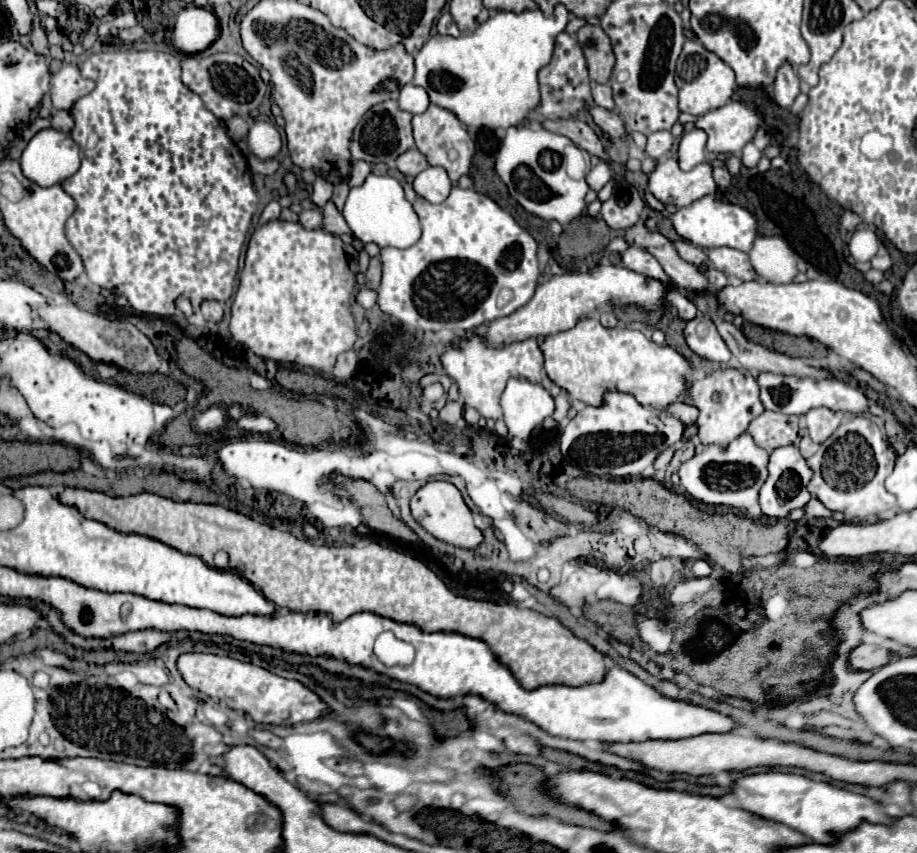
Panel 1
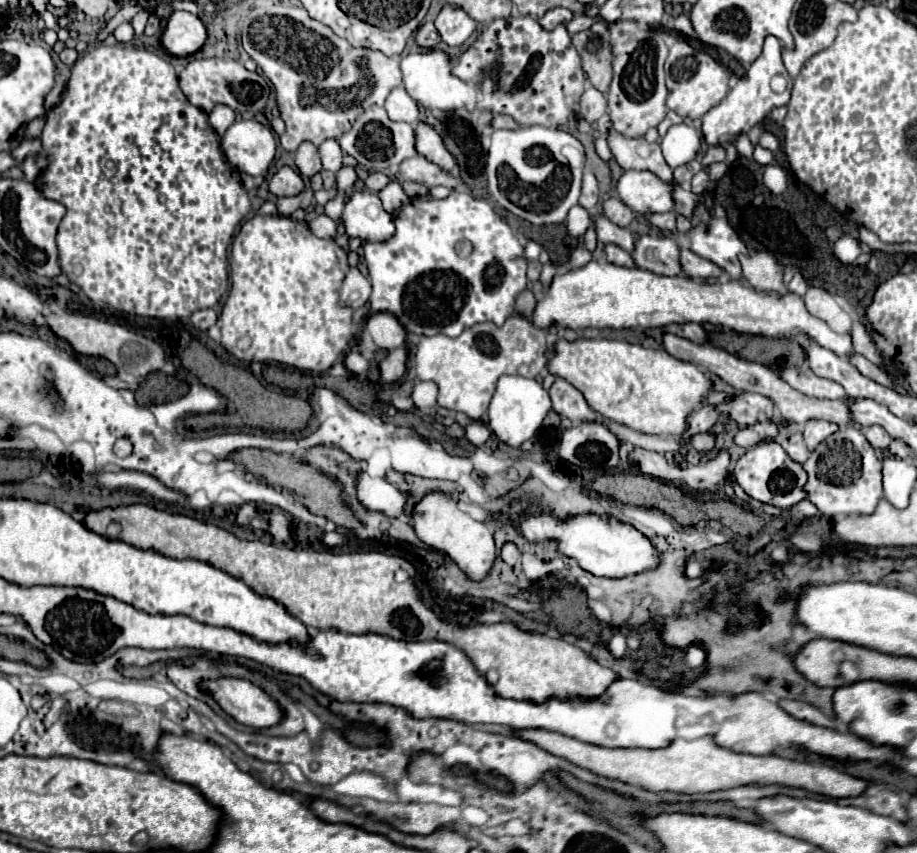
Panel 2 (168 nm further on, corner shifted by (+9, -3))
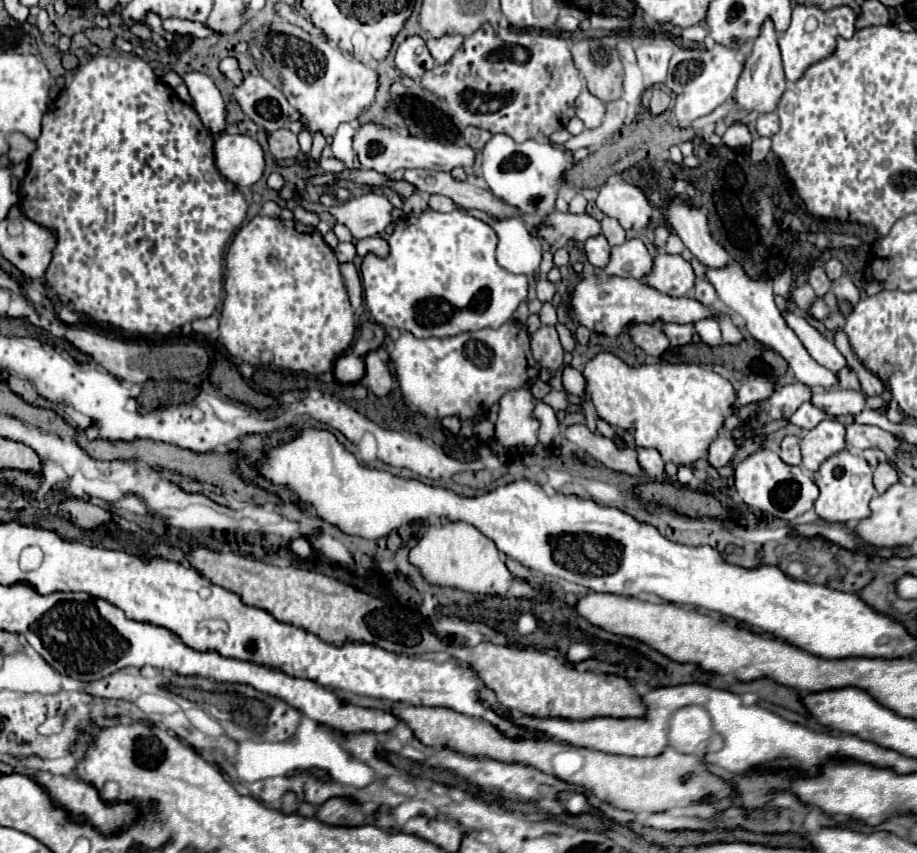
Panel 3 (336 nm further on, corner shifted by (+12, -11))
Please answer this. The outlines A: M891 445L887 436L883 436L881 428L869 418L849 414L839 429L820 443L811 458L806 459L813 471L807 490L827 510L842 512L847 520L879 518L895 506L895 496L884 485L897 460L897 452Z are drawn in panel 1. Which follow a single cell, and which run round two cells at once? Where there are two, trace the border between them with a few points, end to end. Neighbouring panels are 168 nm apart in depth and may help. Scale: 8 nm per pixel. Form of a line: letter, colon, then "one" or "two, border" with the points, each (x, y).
A: one

